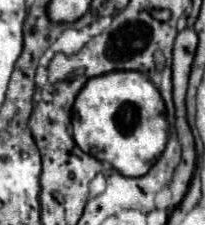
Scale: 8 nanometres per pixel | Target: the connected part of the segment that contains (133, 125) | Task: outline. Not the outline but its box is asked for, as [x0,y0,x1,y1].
[73,70,167,176]

